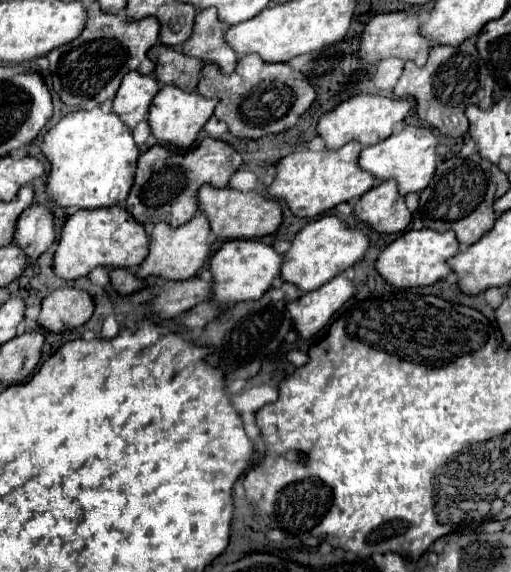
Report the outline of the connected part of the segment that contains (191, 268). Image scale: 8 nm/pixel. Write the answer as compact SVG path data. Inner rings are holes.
M196 214L192 220L188 220L186 224L178 226L176 230L170 228L168 224L156 222L148 234L148 256L146 260L138 266L136 276L146 278L146 276L158 276L162 280L188 280L194 278L196 272L208 262L208 254L210 254L210 224L206 220L206 216Z

